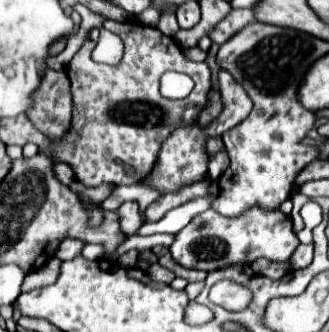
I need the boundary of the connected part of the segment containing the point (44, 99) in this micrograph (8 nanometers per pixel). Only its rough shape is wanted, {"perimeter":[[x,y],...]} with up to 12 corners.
{"perimeter":[[45,70],[29,120],[59,138],[71,120],[65,72]]}

